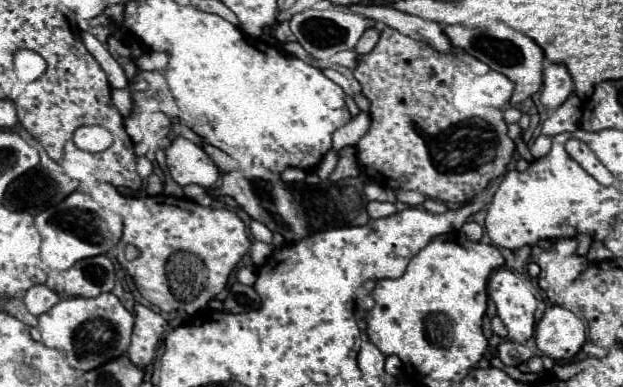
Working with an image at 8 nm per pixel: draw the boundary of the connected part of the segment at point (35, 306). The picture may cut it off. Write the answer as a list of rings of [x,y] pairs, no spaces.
[[[45,284],[31,286],[31,288],[27,290],[25,298],[23,298],[27,310],[29,310],[31,314],[35,314],[35,316],[47,312],[47,310],[49,310],[53,304],[57,304],[59,300],[61,300],[59,294],[53,292],[53,290],[49,290]]]

